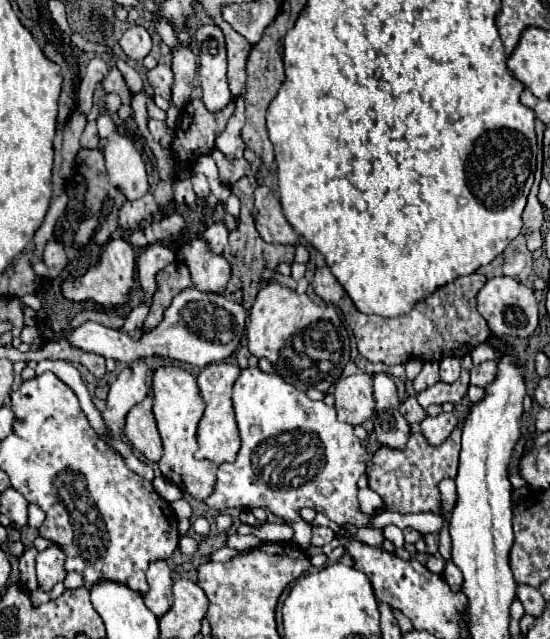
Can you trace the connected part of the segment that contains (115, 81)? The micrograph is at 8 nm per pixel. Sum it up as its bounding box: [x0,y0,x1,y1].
[104,67,132,103]

